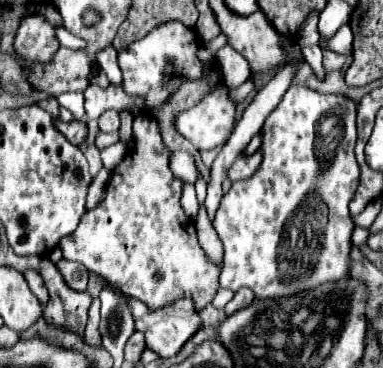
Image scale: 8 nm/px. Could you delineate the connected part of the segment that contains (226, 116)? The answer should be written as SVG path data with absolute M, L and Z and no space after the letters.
M215 84L201 102L197 102L193 108L183 110L175 116L175 128L181 136L185 136L199 152L208 151L221 146L227 136L233 132L233 124L235 124L235 108L237 102L229 96L229 88L225 84Z

